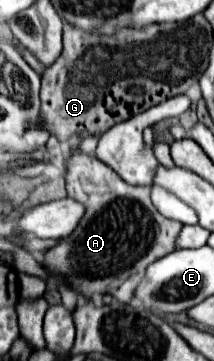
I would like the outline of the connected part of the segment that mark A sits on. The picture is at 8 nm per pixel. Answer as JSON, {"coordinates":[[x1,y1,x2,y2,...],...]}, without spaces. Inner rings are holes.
{"coordinates":[[80,136,68,140,70,156,64,178,68,196,80,200,86,206,86,214,72,236,46,252,44,266,70,280,84,298,92,298,96,292,108,292,120,302,130,302,146,268,176,248,182,222,164,218,154,208,150,186,126,184,108,164,82,152,80,142],[134,276,138,276,136,284,132,284]]}

